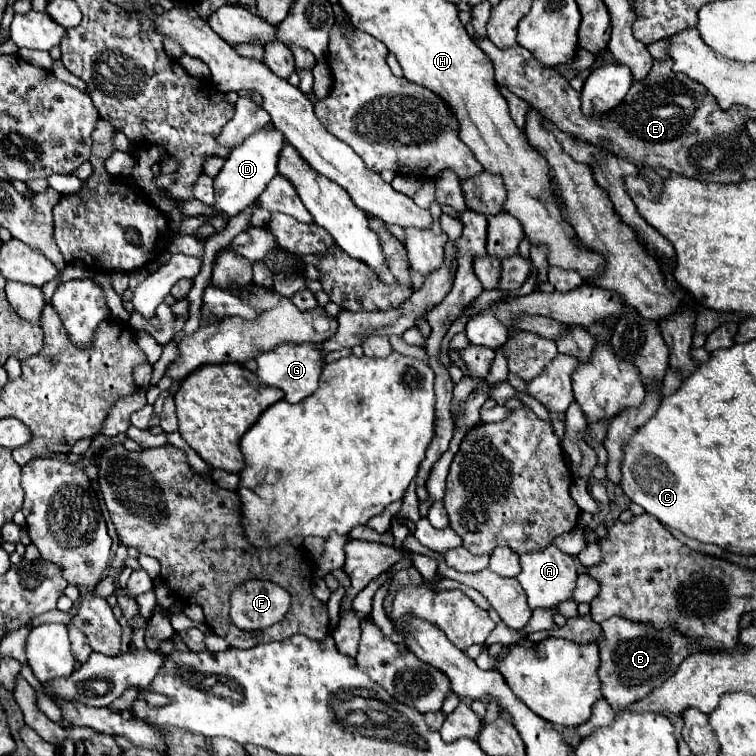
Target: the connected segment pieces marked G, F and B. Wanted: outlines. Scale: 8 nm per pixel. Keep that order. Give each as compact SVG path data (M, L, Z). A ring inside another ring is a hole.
M302 343L302 345L280 345L268 353L262 353L256 357L258 363L258 379L260 383L278 387L284 391L284 399L288 403L298 403L304 397L312 395L318 387L318 379L322 375L322 363L324 363L324 355L322 355L322 345L320 343Z
M248 581L234 589L230 599L232 623L244 631L266 629L278 623L290 607L286 589L272 581Z
M612 617L602 623L602 639L598 641L602 665L598 669L602 681L602 695L614 711L640 701L652 689L660 687L680 667L680 663L702 647L686 639L678 629L656 629L650 623L630 621L626 617Z

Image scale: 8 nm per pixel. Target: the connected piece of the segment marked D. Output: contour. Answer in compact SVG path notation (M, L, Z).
M266 127L266 129L260 129L254 135L250 135L240 147L232 149L222 171L214 177L216 201L214 201L212 209L218 215L236 217L258 199L258 195L268 185L268 181L278 173L276 159L278 159L282 143L284 143L284 135L280 135L280 131L274 131L274 127Z

